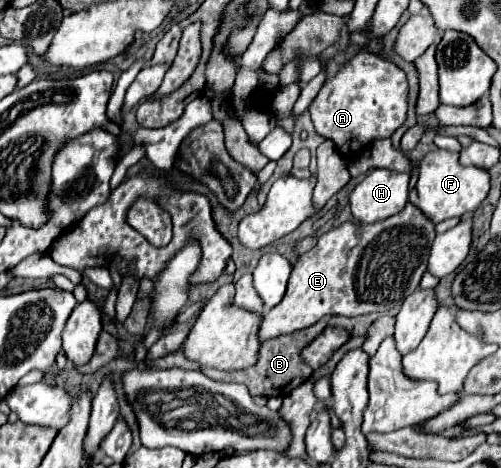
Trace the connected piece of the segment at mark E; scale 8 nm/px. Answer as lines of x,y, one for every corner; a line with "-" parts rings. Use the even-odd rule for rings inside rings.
407,203
403,211
399,211
397,215
385,221
375,221
369,225
345,221
333,227
331,231
319,235
317,245
311,251
299,255
297,263
293,265
293,273
289,277
289,285
283,301
263,315
259,339
265,341
285,333
307,329
325,315
355,317
355,315
373,313
373,311
387,313
391,309
399,309
401,303
419,287
419,281
427,271
427,257
429,257
433,239
435,239
435,223
427,219
423,211
413,207
411,203

